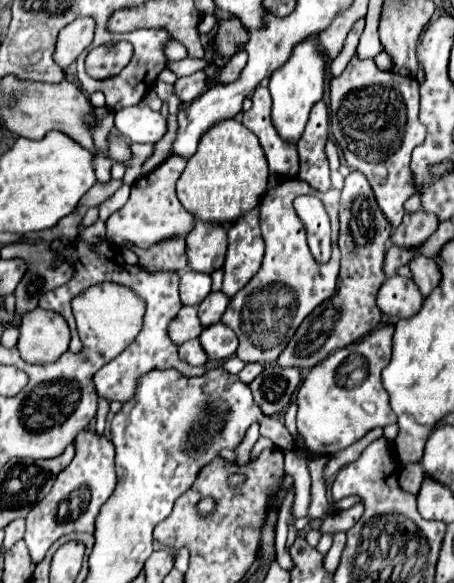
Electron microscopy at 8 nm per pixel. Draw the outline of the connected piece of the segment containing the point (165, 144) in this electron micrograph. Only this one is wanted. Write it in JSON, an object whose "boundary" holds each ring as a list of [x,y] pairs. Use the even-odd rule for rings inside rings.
{"boundary":[[[168,115],[168,133],[166,133],[166,137],[162,141],[158,141],[154,145],[152,155],[144,161],[144,165],[142,165],[142,173],[144,175],[150,173],[152,169],[156,169],[156,165],[160,165],[164,159],[170,157],[170,153],[172,153],[172,141],[174,139],[176,139],[176,115]]]}

